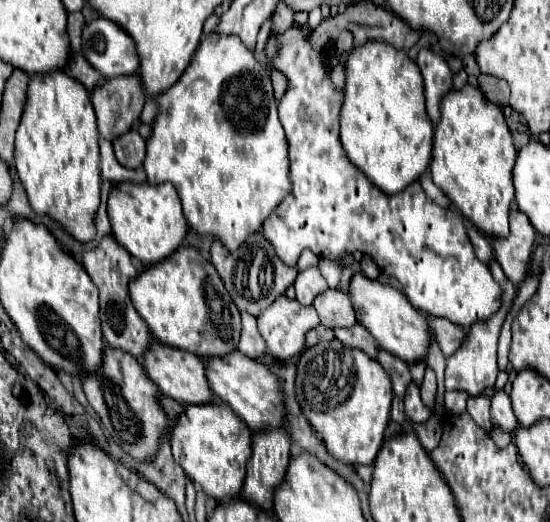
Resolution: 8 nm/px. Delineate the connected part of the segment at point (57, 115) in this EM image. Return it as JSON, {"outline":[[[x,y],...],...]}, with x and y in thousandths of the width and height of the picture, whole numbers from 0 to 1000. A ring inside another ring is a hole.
{"outline":[[[91,136],[58,146],[51,167],[51,193],[29,255],[29,331],[44,351],[55,397],[105,423],[124,450],[145,466],[160,466],[175,450],[171,412],[182,393],[182,297],[178,297],[178,243],[167,213],[164,182],[149,159],[127,151],[116,136]]]}

